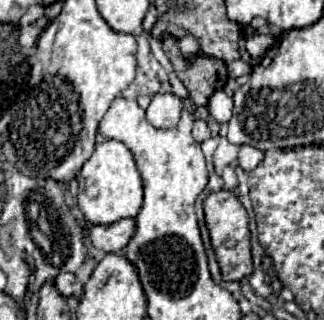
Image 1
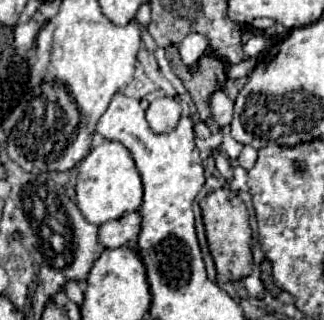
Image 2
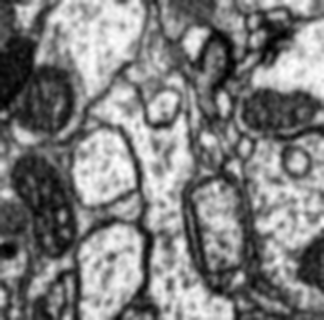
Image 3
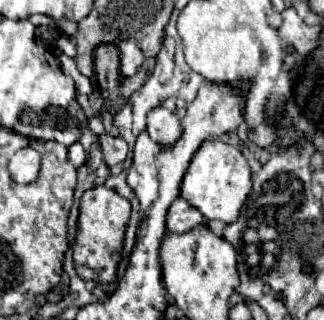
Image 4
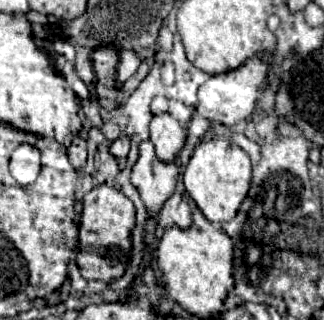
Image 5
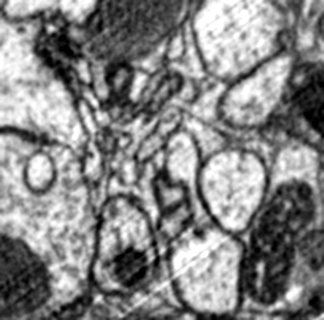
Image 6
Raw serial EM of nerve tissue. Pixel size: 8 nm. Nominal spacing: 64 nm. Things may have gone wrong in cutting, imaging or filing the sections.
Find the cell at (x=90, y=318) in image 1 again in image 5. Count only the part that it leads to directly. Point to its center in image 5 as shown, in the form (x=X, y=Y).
(x=196, y=265)

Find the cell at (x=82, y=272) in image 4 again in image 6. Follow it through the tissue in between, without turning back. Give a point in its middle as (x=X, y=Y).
(x=127, y=254)

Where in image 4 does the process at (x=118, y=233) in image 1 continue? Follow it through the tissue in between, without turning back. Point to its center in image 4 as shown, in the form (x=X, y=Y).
(x=181, y=218)

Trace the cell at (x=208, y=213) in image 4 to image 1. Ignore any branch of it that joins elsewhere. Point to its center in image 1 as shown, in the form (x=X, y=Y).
(x=109, y=187)

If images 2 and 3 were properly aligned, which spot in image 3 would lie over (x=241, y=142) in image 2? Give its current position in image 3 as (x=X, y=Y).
(x=239, y=133)

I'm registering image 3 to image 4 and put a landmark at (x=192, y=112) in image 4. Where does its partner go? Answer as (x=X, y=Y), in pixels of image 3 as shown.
(x=131, y=98)

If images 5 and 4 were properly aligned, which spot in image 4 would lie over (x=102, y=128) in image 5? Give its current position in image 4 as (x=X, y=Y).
(x=102, y=128)

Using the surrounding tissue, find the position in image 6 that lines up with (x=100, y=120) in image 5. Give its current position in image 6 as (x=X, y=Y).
(x=114, y=132)

